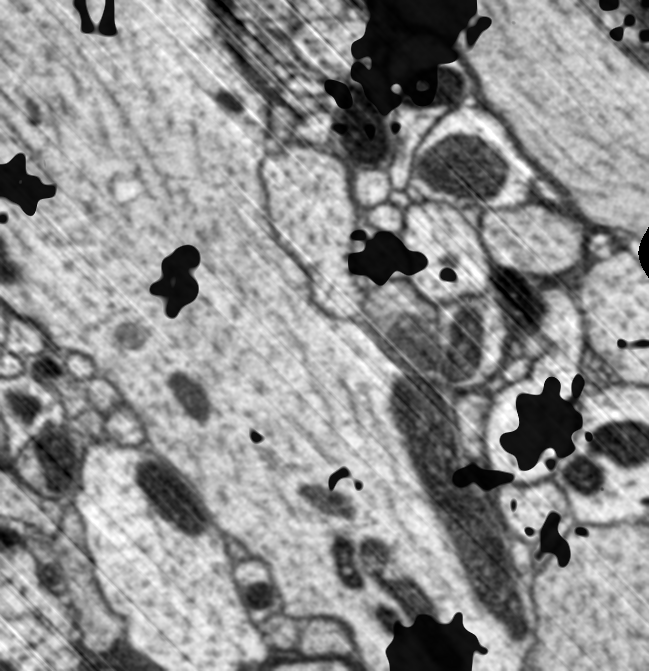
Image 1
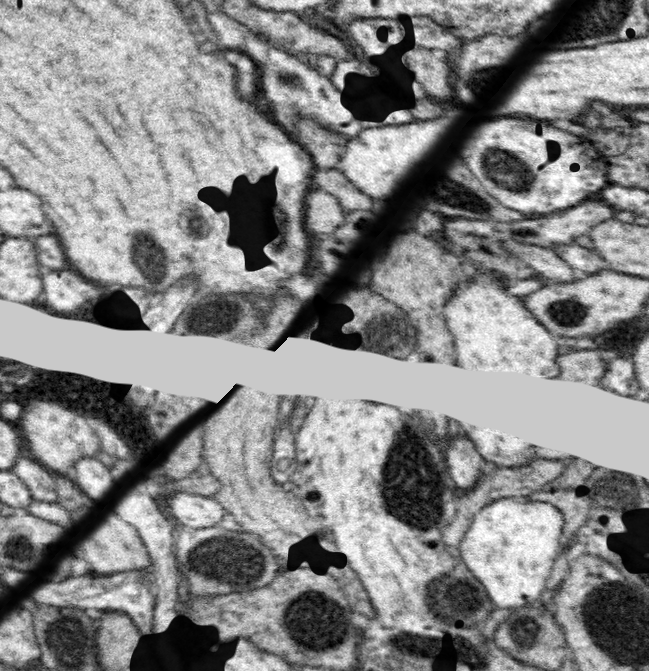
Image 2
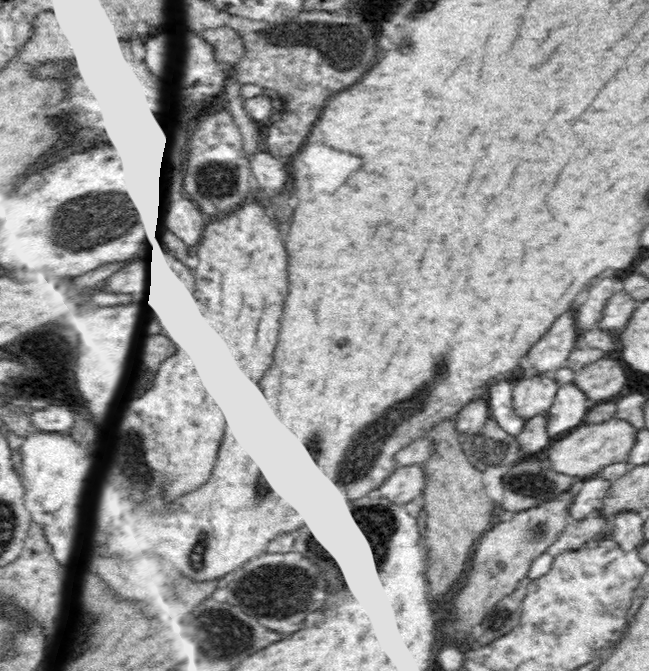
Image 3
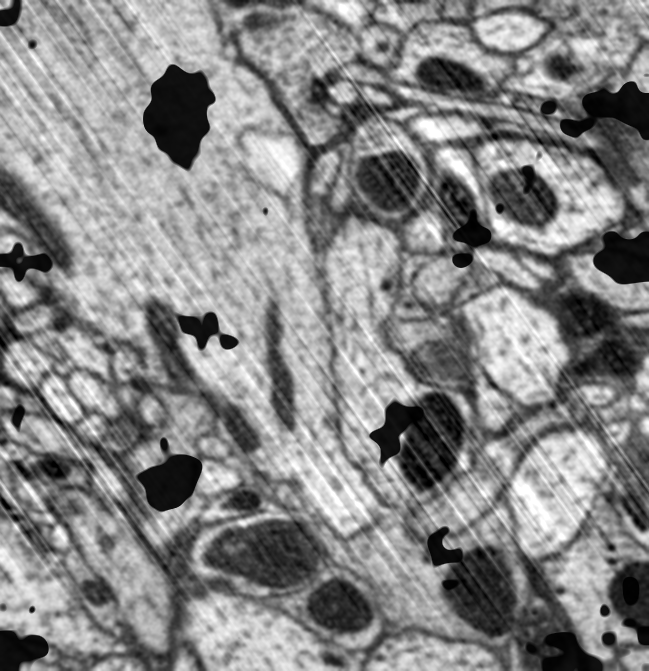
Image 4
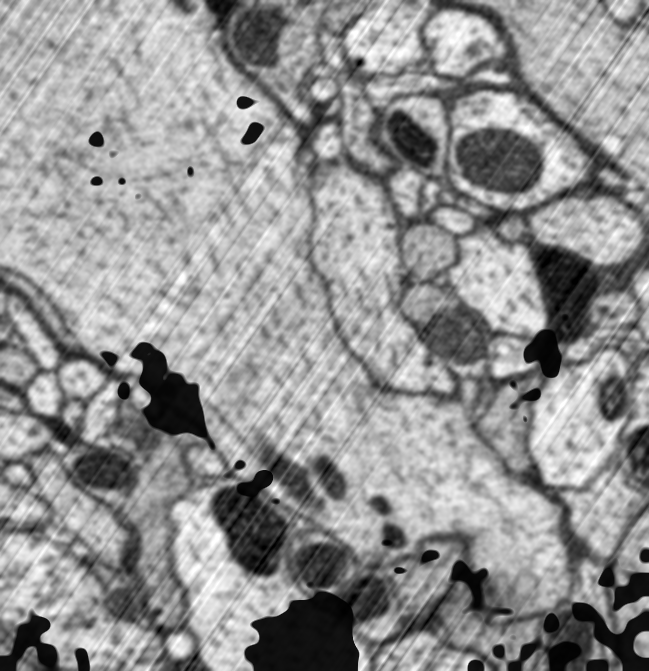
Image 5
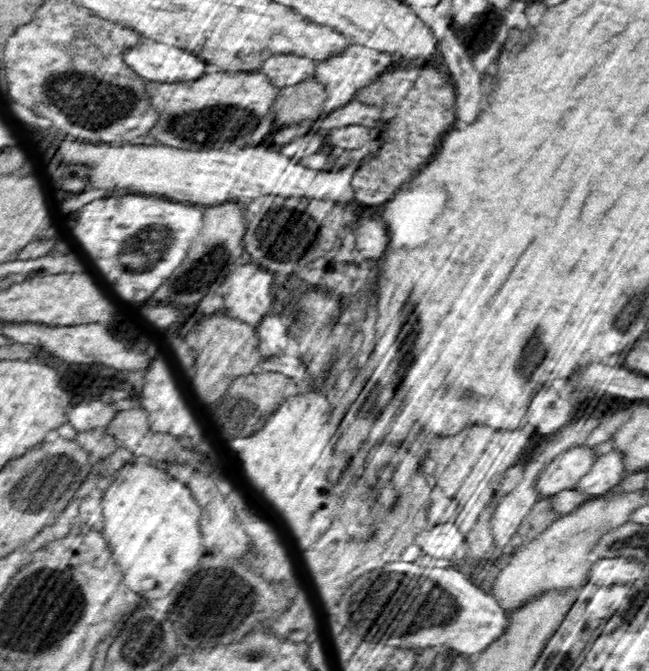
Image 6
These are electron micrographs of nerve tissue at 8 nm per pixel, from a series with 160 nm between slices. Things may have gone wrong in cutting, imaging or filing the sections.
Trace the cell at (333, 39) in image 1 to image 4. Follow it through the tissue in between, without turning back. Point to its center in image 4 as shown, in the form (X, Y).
(443, 57)

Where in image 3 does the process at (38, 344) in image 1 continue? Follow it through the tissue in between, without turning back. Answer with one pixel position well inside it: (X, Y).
(534, 395)

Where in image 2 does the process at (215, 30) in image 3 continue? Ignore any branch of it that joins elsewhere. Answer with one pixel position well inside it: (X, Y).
(428, 68)

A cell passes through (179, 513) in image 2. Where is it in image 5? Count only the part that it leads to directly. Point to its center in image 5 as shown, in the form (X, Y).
(203, 461)

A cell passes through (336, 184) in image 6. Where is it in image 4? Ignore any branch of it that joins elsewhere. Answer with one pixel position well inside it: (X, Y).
(445, 128)

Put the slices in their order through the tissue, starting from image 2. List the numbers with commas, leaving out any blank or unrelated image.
2, 6, 4, 3, 5, 1

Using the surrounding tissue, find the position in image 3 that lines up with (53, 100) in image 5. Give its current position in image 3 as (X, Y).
(550, 100)

